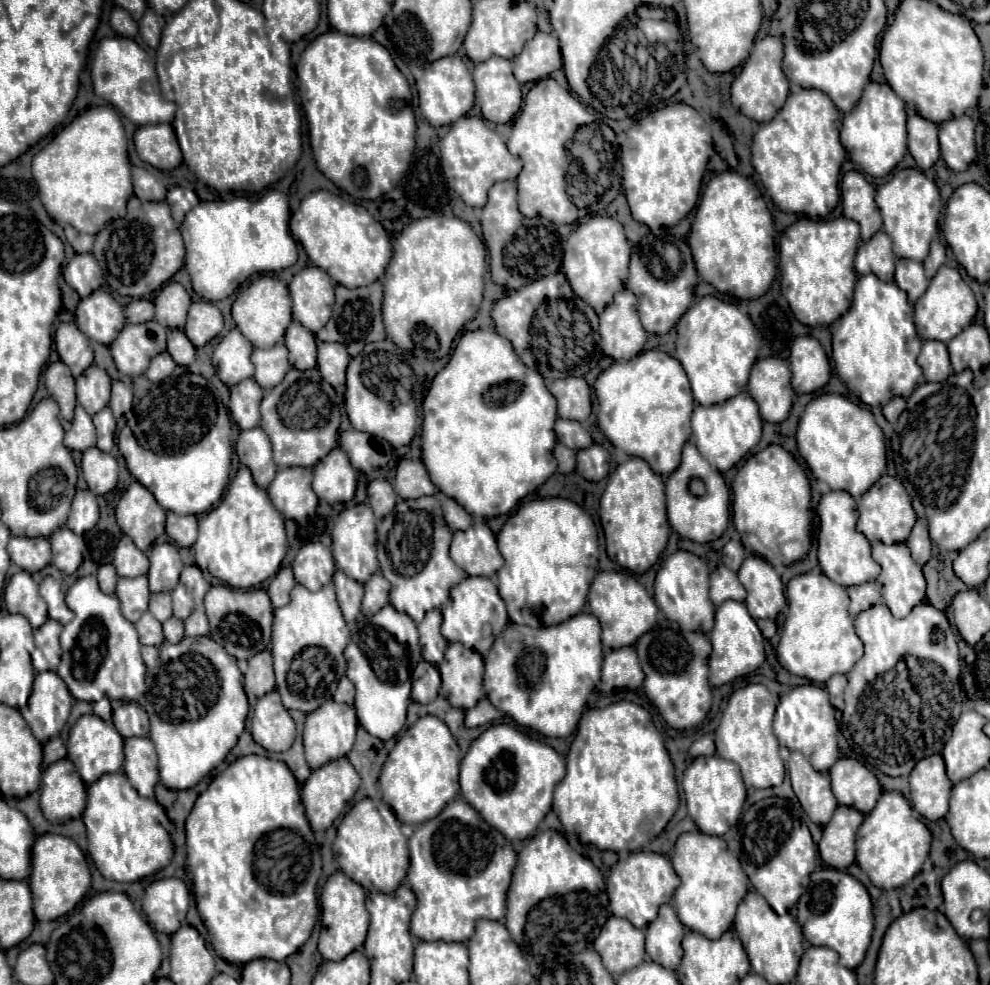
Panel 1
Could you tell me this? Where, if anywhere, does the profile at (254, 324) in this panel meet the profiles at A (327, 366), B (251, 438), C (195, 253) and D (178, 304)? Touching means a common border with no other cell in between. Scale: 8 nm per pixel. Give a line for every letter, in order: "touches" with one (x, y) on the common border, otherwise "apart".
A: apart
B: apart
C: touches (245, 284)
D: apart

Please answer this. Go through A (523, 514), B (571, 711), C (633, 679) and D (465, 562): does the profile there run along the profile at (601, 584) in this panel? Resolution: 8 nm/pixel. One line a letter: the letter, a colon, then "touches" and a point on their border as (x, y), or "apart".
A: touches (589, 587)
B: touches (600, 627)
C: touches (619, 648)
D: apart

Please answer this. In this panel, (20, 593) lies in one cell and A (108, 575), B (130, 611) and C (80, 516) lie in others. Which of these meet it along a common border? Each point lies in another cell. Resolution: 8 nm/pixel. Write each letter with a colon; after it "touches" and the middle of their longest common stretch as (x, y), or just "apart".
A: apart
B: apart
C: apart

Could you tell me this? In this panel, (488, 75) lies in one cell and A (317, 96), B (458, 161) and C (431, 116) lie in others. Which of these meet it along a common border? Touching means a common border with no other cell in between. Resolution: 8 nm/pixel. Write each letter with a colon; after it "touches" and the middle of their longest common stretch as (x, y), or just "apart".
A: apart
B: touches (485, 119)
C: touches (474, 86)

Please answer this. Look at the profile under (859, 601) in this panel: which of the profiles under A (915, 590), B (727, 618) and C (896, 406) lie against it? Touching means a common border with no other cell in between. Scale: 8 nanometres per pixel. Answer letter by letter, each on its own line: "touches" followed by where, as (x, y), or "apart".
A: touches (879, 592)
B: apart
C: apart

